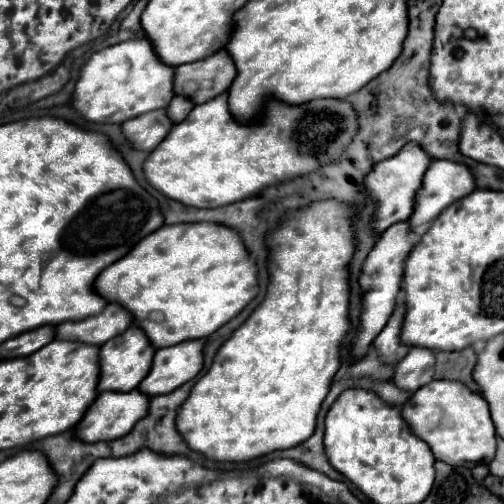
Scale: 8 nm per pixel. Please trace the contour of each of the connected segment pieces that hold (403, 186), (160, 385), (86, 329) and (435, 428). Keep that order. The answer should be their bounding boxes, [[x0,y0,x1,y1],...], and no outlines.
[[366,144,430,232],[138,340,204,396],[54,304,132,346],[402,380,496,464]]

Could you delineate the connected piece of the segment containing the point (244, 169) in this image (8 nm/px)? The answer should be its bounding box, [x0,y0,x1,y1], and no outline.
[142,94,358,208]

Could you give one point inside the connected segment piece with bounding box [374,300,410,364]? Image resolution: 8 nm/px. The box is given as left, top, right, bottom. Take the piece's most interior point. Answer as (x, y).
(391, 350)

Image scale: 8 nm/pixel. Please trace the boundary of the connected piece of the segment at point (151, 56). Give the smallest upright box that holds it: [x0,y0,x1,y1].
[70,38,172,124]

